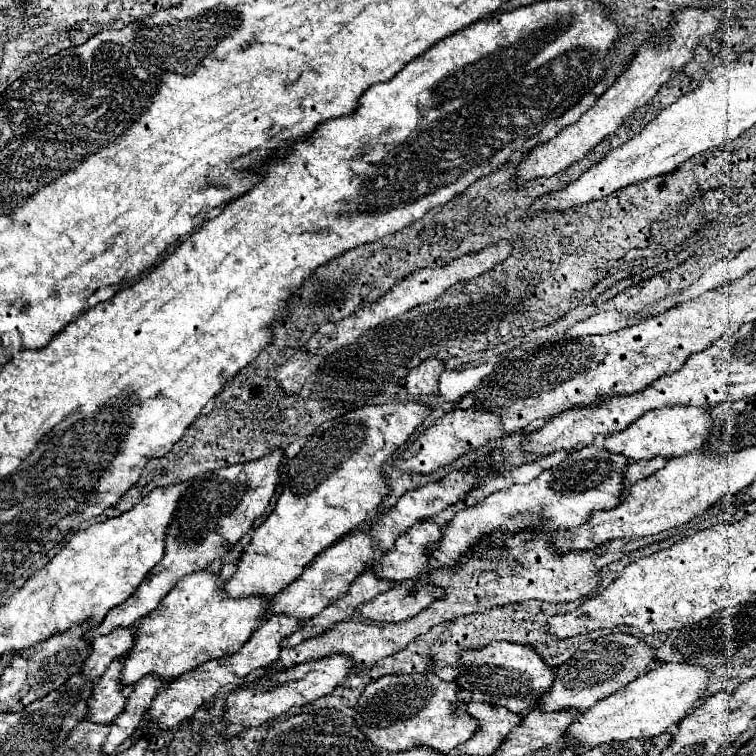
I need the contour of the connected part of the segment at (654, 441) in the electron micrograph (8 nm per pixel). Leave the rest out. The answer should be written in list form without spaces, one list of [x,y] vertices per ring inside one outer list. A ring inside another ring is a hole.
[[[675,405],[675,407],[663,407],[663,409],[655,409],[655,411],[641,415],[625,431],[607,437],[603,447],[611,453],[619,453],[633,461],[653,459],[657,455],[661,455],[665,459],[673,459],[673,457],[683,457],[685,453],[699,449],[703,445],[703,441],[709,437],[709,433],[711,433],[709,409]]]

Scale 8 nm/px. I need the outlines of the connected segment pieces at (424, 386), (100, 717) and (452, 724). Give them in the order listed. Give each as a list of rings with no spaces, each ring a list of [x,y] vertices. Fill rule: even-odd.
[[[427,359],[419,367],[411,369],[405,379],[405,391],[409,395],[437,395],[439,377],[443,371],[443,363],[439,359]]]
[[[119,657],[111,663],[111,667],[103,673],[99,681],[93,685],[93,693],[87,701],[87,721],[91,723],[111,723],[125,705],[123,687],[119,685],[121,669],[123,669],[125,657]]]
[[[433,673],[421,675],[385,675],[373,683],[369,683],[355,705],[355,725],[365,733],[365,737],[375,745],[375,749],[383,753],[407,751],[413,747],[431,747],[435,753],[449,753],[459,743],[465,743],[477,729],[477,721],[469,713],[457,709],[459,705],[459,689],[455,683],[447,683]]]

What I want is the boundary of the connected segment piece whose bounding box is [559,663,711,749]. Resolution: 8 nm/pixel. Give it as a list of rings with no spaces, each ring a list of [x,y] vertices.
[[[663,663],[643,677],[631,681],[627,687],[601,699],[591,709],[579,713],[577,719],[567,727],[567,733],[559,739],[559,743],[563,749],[593,749],[609,741],[655,737],[667,731],[669,725],[679,723],[691,711],[691,707],[703,697],[709,677],[711,673],[697,665]]]

